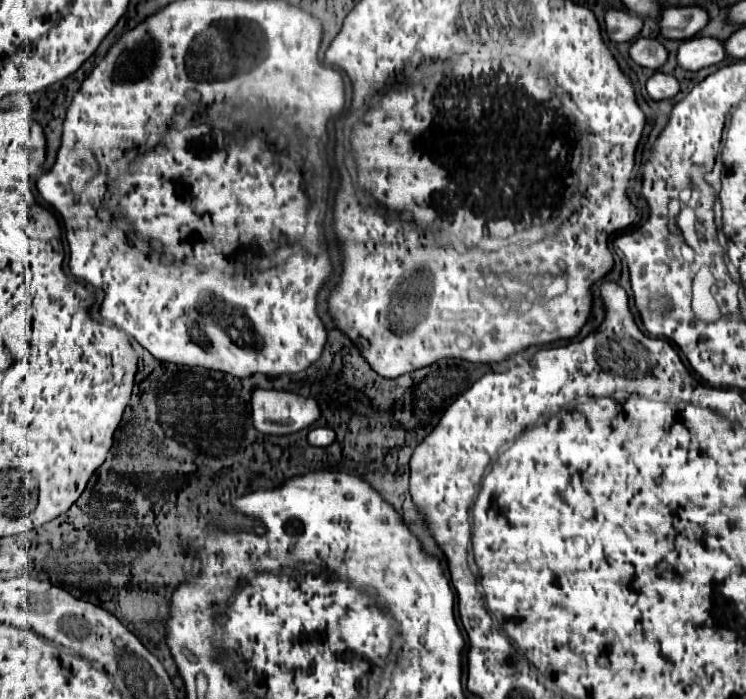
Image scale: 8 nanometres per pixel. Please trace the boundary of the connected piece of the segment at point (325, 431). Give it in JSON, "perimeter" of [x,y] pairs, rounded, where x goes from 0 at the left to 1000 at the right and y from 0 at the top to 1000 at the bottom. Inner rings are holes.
{"perimeter":[[[425,611],[425,614],[414,617],[412,631],[420,639],[436,639],[436,637],[444,637],[449,631],[449,619],[441,611]]]}

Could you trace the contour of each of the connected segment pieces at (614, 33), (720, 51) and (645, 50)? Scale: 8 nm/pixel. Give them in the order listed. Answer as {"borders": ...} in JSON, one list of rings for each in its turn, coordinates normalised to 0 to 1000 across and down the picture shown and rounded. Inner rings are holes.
{"borders":[[[[816,13],[811,19],[811,36],[814,36],[814,50],[819,59],[838,62],[859,47],[862,27],[851,19],[843,19],[843,16]]],[[[929,53],[913,62],[908,87],[921,102],[937,102],[942,96],[966,90],[975,82],[972,62],[956,53]]],[[[854,56],[846,64],[843,79],[859,96],[870,96],[870,99],[881,102],[891,93],[891,87],[897,82],[897,73],[881,56]]]]}

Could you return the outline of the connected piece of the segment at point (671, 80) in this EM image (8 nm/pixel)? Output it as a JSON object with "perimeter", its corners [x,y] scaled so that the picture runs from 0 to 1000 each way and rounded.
{"perimeter":[[[881,102],[875,110],[870,110],[867,130],[878,144],[899,142],[910,133],[910,116],[902,107],[891,107],[891,104]]]}

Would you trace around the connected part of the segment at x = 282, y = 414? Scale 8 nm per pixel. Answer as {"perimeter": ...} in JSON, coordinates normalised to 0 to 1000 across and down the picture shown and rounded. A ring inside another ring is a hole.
{"perimeter":[[[342,557],[336,579],[342,614],[361,622],[395,619],[430,597],[422,571],[390,559]]]}

